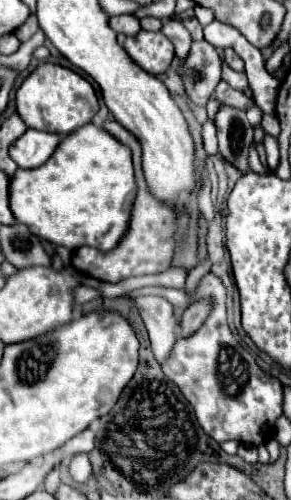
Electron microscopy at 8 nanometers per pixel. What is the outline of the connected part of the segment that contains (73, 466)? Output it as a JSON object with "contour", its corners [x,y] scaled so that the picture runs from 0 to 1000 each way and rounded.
{"contour":[[[271,908],[265,916],[244,916],[237,944],[244,944],[244,952],[251,952],[251,960],[258,960],[265,968],[292,968],[292,964],[306,964],[306,956],[313,956],[313,948],[320,948],[306,916],[299,916],[292,908]]]}

